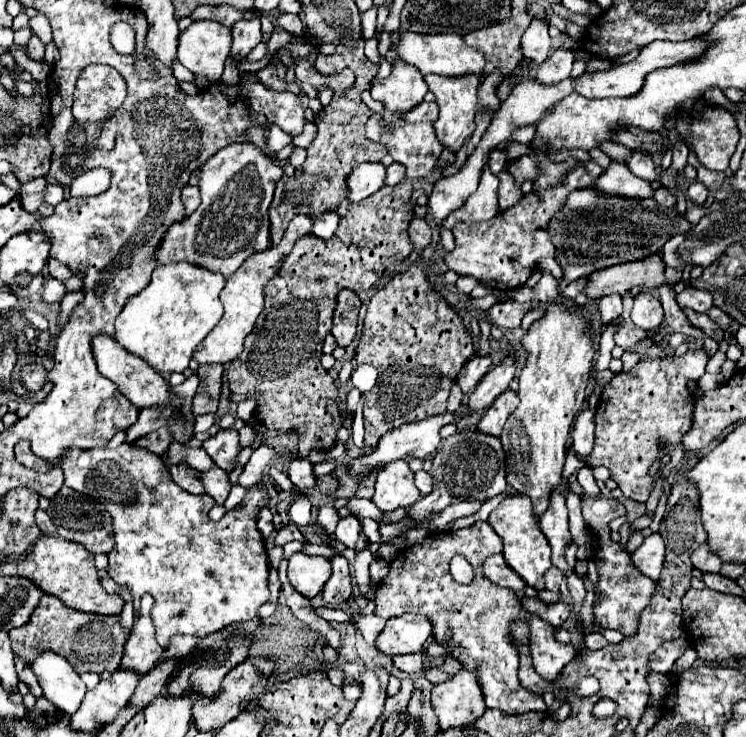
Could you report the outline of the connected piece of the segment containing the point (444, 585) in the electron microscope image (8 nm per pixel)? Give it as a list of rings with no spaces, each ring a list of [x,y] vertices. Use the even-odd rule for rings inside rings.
[[[489,523],[435,533],[427,537],[421,547],[399,551],[399,555],[389,565],[389,575],[377,587],[375,615],[383,619],[399,617],[403,613],[421,613],[429,617],[435,639],[447,645],[451,653],[463,663],[463,667],[477,675],[485,695],[485,705],[489,709],[499,709],[509,715],[547,711],[541,695],[521,689],[517,679],[519,647],[509,633],[511,625],[517,621],[527,623],[531,631],[529,649],[533,665],[545,679],[555,679],[561,669],[577,655],[577,649],[571,643],[559,643],[555,639],[557,629],[551,623],[531,617],[527,611],[523,611],[515,591],[509,591],[509,587],[497,587],[497,583],[489,583],[489,579],[483,577],[481,563],[485,557],[495,553],[501,553],[501,537],[493,531],[493,527],[489,527]],[[457,553],[465,555],[475,569],[475,579],[471,585],[457,585],[449,573],[449,561]]]

